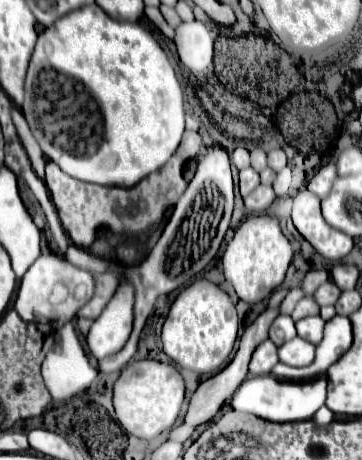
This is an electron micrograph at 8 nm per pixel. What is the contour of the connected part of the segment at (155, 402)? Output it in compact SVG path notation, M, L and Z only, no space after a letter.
M136 360L128 364L114 384L114 410L116 420L126 434L134 434L144 440L152 440L162 432L168 432L184 402L184 380L172 364L156 360Z

